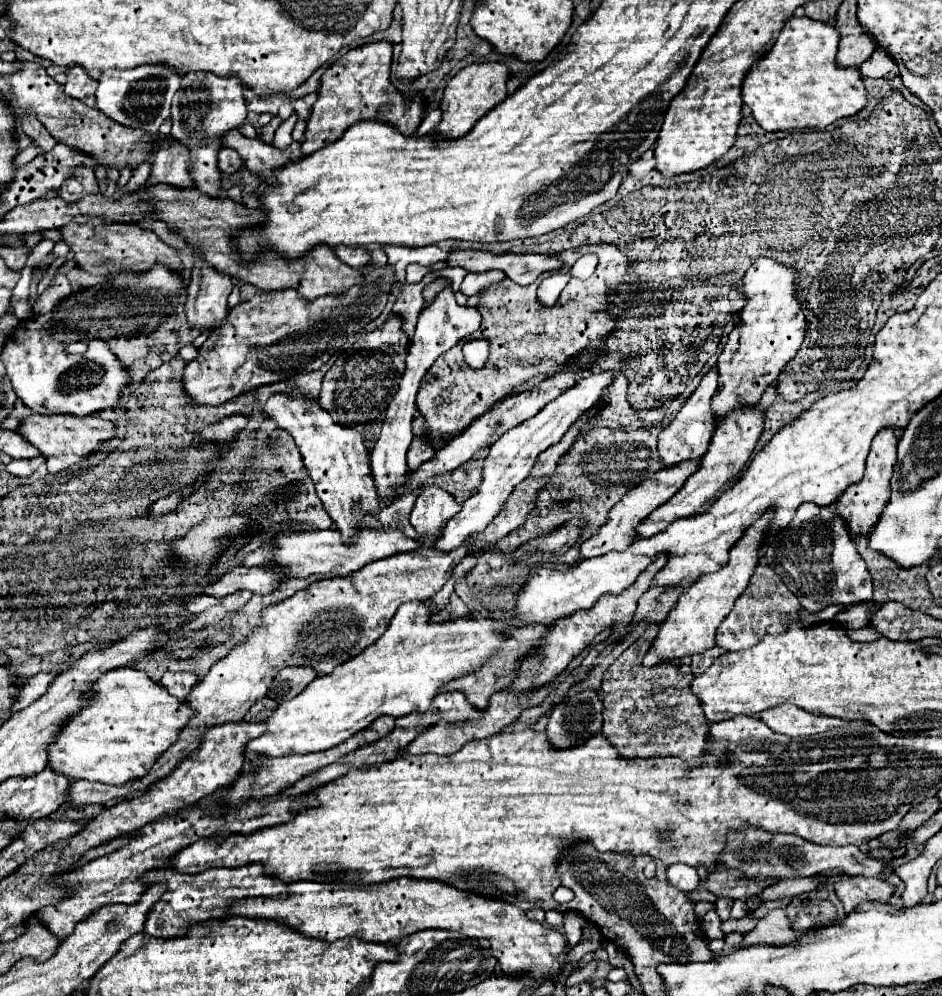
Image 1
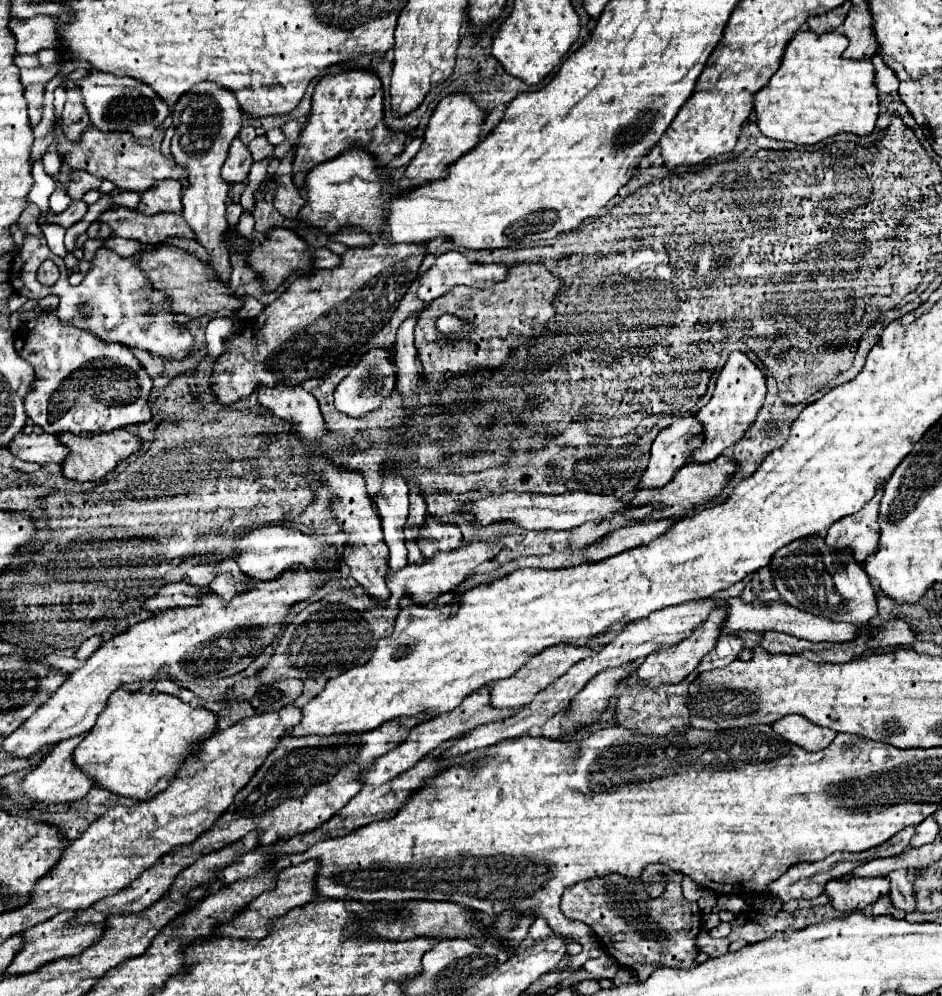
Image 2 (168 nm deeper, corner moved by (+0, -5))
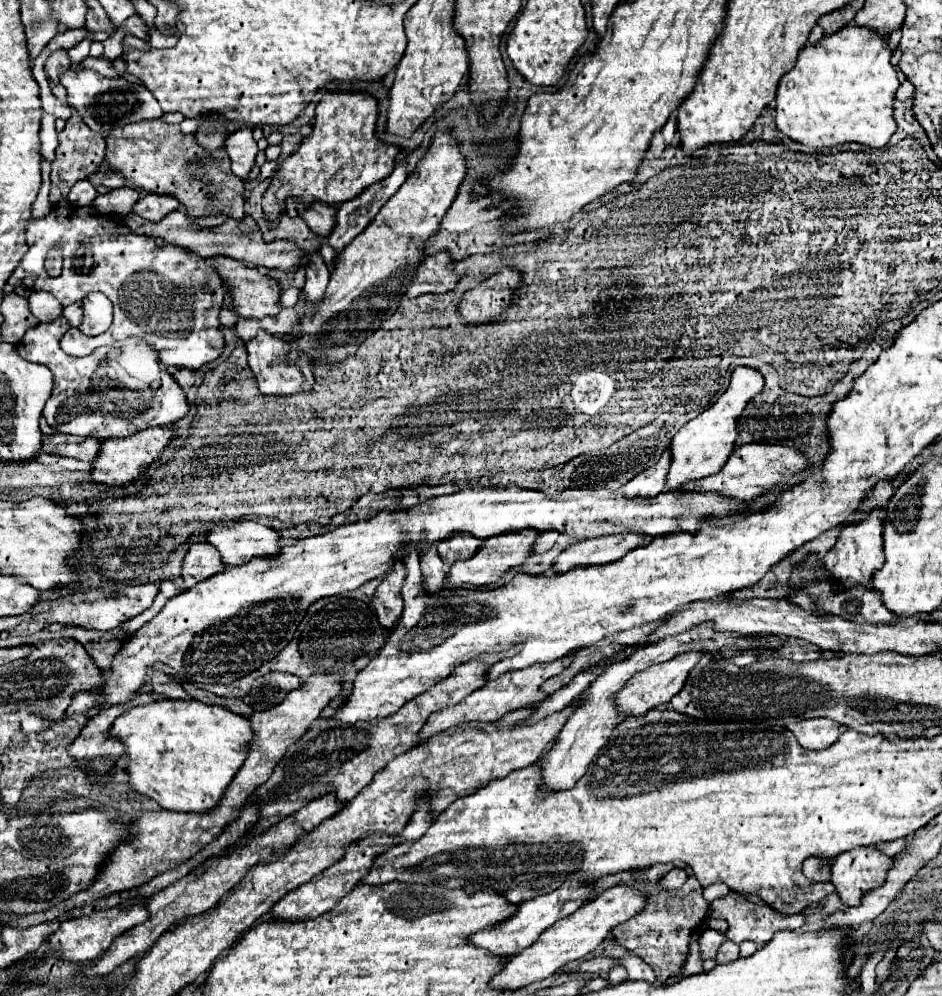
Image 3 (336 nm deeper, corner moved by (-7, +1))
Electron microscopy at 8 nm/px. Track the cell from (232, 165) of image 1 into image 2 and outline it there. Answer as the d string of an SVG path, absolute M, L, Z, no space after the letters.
M235 139L231 143L231 149L229 149L229 157L223 165L223 171L221 171L221 177L227 181L227 183L243 183L249 175L249 167L253 165L253 159L251 159L251 153L247 149L247 145L241 143L241 139Z

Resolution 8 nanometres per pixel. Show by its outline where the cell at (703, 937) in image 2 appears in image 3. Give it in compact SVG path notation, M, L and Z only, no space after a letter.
M724 941L716 953L716 963L726 963L726 961L734 961L734 959L738 959L738 945L732 941Z

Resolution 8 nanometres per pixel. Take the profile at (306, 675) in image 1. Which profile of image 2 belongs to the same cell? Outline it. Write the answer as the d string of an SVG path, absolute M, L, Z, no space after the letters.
M277 679L261 685L257 693L249 699L251 707L257 711L277 711L287 703L293 703L303 691L303 681L299 679Z

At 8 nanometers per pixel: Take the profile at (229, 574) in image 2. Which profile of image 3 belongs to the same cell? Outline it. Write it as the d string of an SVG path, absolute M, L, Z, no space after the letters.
M192 543L186 557L184 557L184 569L182 569L182 583L186 589L190 589L196 581L204 581L226 567L220 563L220 553L216 547L208 545L204 549L204 543Z

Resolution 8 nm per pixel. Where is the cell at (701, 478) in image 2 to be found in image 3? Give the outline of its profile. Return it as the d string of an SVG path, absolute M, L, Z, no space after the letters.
M748 443L734 449L722 471L710 475L708 479L696 479L696 493L716 493L740 501L750 501L762 495L774 485L784 485L786 475L800 471L808 465L808 459L796 447L786 447L780 443Z

